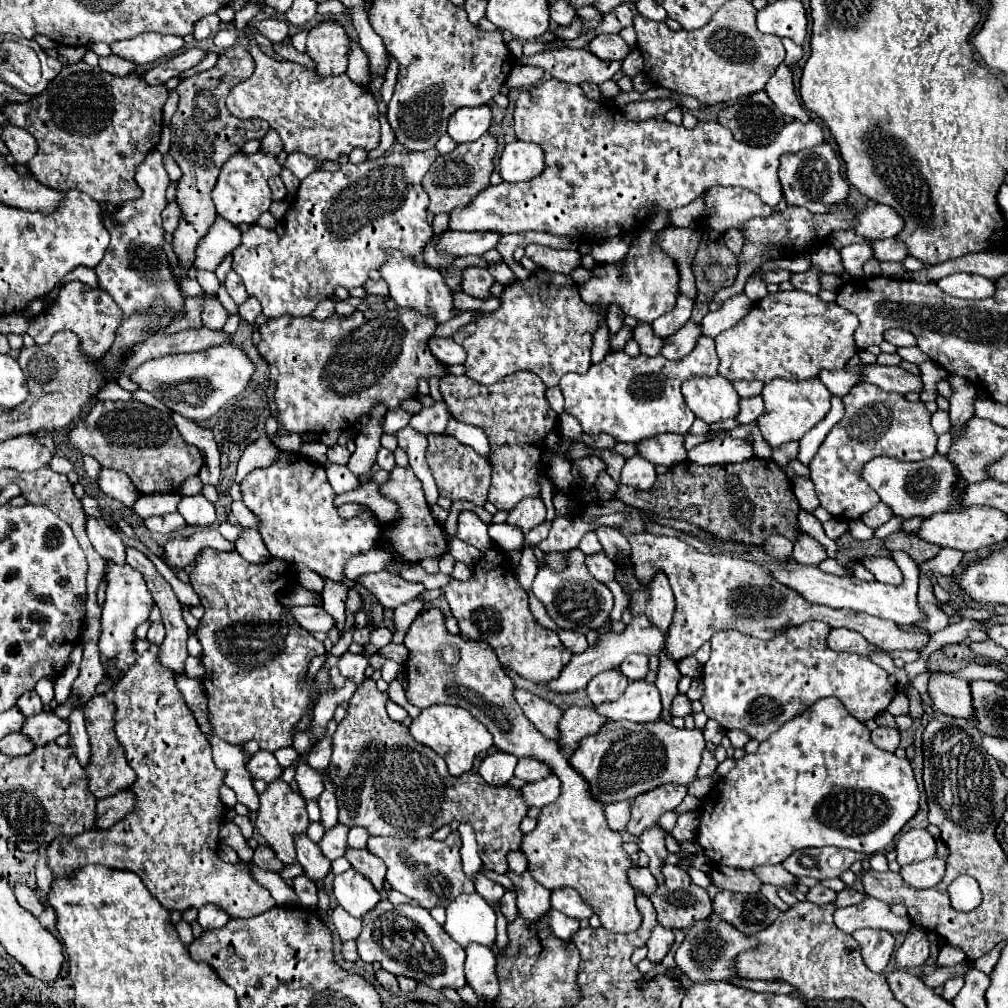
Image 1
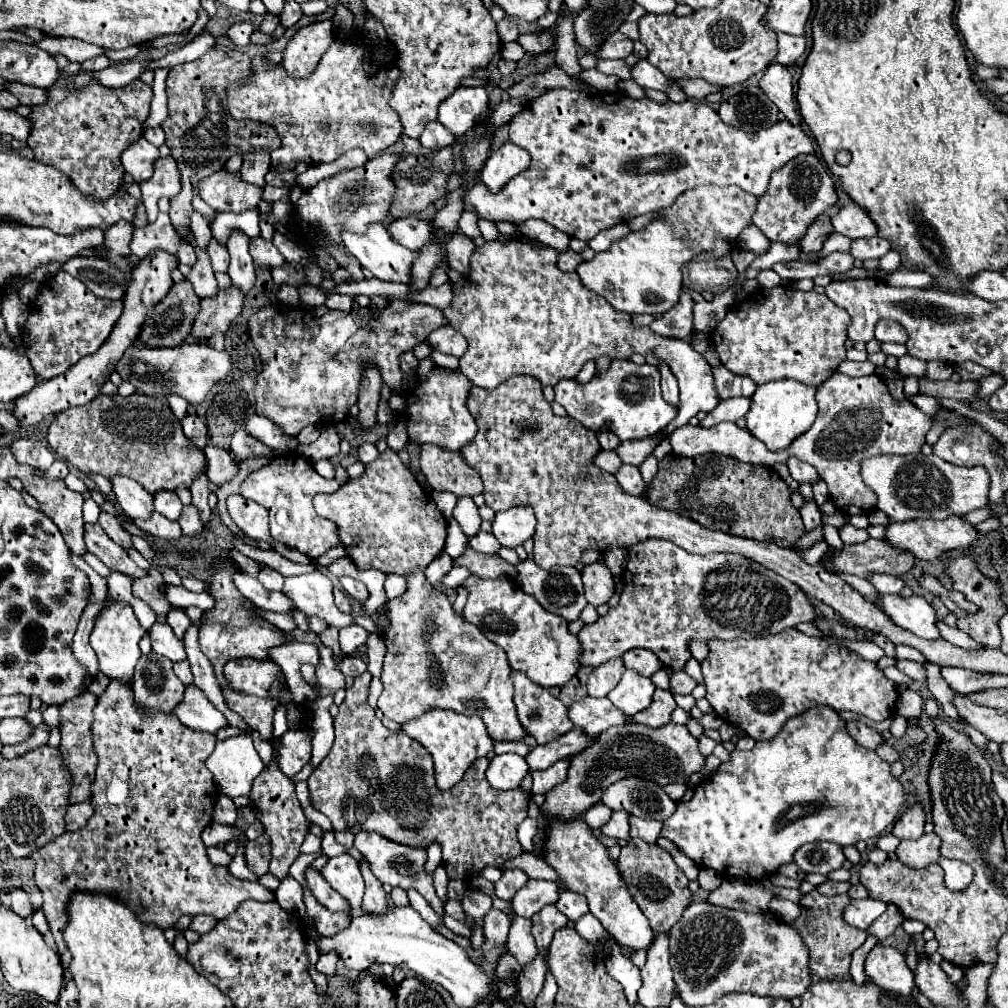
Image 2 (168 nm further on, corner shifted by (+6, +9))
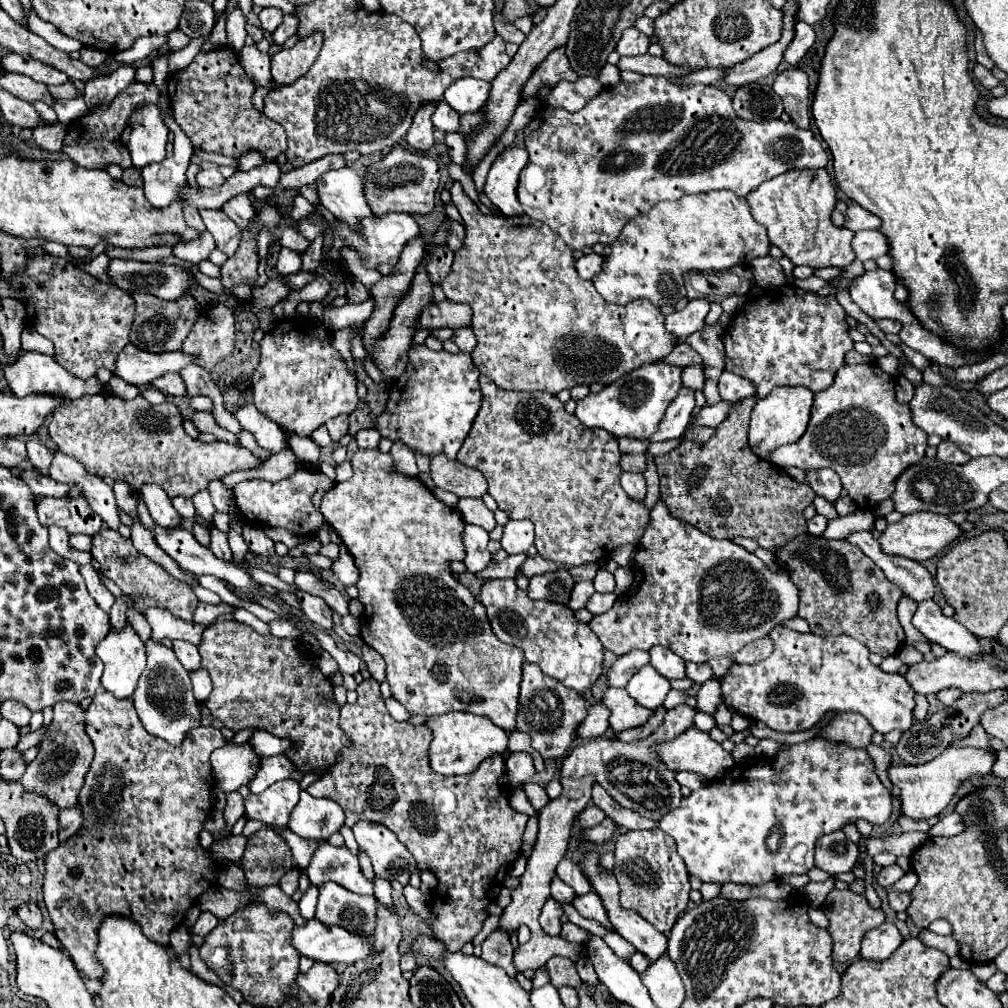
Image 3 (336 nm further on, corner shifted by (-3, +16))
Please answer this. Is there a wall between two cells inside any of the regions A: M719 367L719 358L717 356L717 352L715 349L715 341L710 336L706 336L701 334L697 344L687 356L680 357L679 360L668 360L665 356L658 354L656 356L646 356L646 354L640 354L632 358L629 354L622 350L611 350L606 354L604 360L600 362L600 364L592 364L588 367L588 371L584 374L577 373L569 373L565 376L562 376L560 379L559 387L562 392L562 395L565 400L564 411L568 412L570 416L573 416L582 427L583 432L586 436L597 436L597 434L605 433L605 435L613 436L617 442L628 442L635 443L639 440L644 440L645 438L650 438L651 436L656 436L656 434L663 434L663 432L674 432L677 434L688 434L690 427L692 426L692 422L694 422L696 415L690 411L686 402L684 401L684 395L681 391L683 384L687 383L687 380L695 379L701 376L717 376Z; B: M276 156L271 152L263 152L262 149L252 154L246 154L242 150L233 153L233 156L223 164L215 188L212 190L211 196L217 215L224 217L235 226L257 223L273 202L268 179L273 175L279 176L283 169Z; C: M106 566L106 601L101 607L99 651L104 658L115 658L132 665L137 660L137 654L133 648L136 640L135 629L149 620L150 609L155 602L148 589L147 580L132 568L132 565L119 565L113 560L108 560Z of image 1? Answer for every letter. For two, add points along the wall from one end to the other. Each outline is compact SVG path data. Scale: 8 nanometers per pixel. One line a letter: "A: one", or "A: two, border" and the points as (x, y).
A: one
B: one
C: one

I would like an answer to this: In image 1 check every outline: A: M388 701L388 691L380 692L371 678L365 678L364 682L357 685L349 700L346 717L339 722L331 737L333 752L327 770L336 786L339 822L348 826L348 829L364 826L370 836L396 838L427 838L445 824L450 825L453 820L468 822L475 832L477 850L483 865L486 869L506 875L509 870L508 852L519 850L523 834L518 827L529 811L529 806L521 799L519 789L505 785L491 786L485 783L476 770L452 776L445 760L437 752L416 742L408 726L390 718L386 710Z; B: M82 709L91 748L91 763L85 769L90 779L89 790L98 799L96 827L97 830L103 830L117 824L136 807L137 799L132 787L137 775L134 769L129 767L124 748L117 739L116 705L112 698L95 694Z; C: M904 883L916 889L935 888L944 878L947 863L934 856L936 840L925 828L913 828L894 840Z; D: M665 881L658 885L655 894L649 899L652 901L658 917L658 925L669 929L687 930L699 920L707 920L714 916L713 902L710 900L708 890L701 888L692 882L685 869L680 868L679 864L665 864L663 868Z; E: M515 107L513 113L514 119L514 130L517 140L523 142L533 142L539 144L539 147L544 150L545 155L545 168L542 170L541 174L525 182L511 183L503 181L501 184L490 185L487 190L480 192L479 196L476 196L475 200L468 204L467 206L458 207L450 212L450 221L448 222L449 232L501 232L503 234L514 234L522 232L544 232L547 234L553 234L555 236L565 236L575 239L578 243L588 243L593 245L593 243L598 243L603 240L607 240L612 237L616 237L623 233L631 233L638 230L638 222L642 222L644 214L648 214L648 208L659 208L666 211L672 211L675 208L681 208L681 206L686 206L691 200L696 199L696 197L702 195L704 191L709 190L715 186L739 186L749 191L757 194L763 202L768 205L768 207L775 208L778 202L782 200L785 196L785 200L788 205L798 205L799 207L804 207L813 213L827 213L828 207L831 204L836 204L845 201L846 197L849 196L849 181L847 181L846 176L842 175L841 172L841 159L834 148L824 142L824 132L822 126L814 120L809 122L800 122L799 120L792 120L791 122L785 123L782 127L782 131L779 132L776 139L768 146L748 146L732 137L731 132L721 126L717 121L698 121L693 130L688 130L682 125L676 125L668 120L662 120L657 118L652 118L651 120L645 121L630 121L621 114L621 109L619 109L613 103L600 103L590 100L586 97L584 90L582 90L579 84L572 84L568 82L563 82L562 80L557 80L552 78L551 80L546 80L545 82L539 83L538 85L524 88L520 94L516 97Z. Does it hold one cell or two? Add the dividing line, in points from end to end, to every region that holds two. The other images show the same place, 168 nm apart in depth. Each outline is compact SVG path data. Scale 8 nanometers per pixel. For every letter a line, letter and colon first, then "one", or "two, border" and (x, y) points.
A: one
B: two, border (131, 788), (116, 791), (98, 799)
C: two, border (933, 855), (917, 861), (901, 866)
D: one
E: two, border (823, 141), (797, 151), (787, 151), (779, 158), (777, 176), (783, 195)

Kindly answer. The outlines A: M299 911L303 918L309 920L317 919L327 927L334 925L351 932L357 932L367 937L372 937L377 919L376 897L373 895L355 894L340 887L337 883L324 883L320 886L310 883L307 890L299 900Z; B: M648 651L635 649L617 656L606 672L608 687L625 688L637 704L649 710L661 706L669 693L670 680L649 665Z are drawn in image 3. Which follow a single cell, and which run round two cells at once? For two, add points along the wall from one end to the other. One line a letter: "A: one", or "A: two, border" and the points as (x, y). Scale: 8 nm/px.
A: two, border (319, 886), (317, 902), (314, 918)
B: two, border (648, 663), (643, 665), (628, 680), (625, 687)

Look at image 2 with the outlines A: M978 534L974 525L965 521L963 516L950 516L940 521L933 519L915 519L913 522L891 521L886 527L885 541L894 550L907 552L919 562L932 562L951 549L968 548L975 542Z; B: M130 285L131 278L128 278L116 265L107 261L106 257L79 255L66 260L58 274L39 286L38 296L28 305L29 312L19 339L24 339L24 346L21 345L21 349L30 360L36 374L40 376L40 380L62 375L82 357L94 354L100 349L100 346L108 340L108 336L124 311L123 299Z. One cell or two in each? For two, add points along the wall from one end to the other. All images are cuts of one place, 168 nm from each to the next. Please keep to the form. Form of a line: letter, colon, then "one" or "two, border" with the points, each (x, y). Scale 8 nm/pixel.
A: one
B: two, border (62, 270), (80, 280), (99, 297), (122, 300)

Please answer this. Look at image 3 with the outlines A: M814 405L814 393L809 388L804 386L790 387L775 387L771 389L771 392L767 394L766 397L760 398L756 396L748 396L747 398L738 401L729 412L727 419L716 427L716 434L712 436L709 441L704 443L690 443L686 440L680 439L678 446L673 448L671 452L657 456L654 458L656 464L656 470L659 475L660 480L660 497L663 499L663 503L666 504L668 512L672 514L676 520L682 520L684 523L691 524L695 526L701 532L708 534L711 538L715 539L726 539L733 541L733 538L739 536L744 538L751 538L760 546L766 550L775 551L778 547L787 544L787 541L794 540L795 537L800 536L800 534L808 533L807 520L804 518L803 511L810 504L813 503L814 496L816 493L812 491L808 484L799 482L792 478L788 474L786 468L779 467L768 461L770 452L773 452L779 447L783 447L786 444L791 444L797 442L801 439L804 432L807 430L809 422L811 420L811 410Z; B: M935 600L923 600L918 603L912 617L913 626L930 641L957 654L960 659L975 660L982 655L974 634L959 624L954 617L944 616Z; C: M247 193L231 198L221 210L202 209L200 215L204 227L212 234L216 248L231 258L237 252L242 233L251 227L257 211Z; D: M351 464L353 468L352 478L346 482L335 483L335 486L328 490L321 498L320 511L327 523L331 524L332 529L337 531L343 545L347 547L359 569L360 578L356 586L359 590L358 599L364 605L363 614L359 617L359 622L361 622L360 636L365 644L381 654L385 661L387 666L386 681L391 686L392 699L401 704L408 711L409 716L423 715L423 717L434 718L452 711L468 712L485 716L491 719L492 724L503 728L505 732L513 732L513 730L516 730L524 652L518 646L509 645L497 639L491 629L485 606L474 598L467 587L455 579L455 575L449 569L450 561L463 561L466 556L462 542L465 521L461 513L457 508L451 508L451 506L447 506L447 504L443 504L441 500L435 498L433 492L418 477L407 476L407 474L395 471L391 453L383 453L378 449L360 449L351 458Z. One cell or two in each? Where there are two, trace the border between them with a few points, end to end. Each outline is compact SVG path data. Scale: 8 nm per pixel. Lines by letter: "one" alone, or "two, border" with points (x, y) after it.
A: two, border (756, 397), (749, 415), (747, 443), (757, 455), (767, 459)
B: one
C: two, border (221, 209), (231, 221), (242, 232)
D: one

